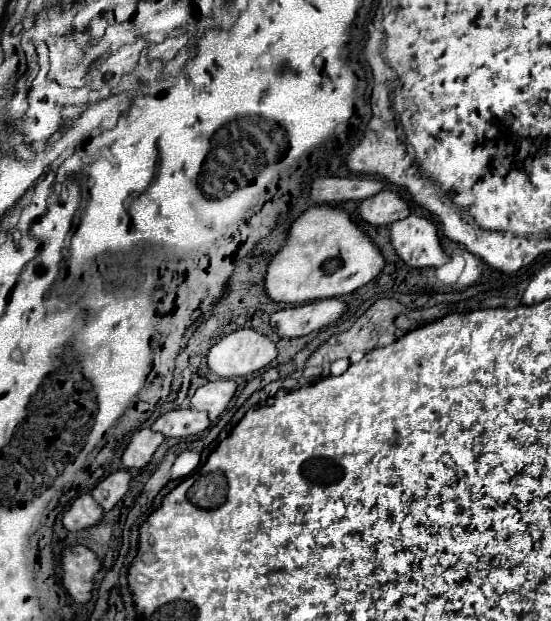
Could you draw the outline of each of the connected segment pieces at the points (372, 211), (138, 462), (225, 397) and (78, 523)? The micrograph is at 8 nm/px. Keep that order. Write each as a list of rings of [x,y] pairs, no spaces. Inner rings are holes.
[[[384,189],[378,195],[364,199],[360,205],[360,217],[370,225],[390,225],[398,219],[406,219],[410,213],[410,203],[392,189]]]
[[[152,429],[136,431],[122,455],[124,469],[144,469],[152,461],[152,455],[156,453],[162,441],[164,441],[164,435],[154,433]]]
[[[232,379],[226,381],[208,381],[202,385],[192,397],[192,409],[206,411],[210,421],[214,423],[228,407],[236,393],[236,383]]]
[[[80,495],[72,507],[64,513],[64,527],[68,531],[86,531],[94,525],[98,525],[104,517],[104,511],[102,507],[92,499],[92,495]]]

